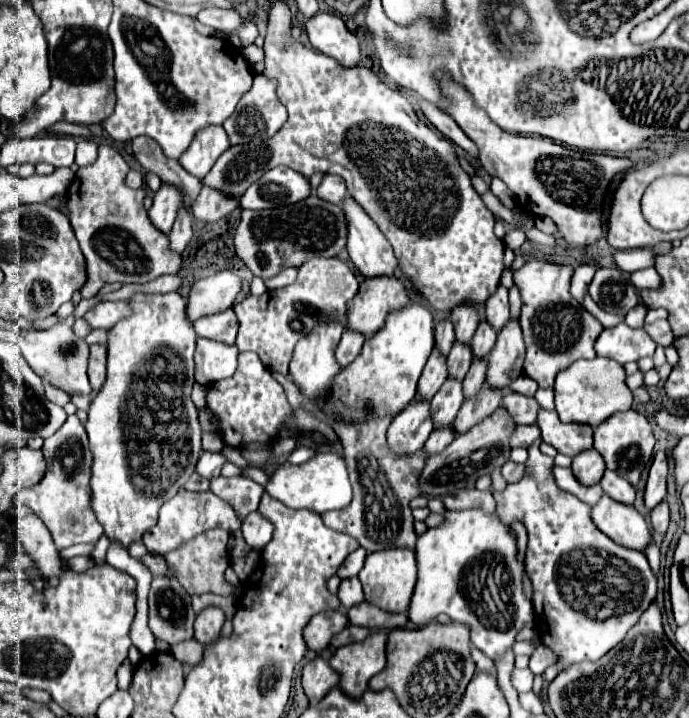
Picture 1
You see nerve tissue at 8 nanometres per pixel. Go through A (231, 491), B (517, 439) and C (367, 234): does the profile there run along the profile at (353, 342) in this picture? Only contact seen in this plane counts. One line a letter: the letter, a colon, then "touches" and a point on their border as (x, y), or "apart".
A: apart
B: apart
C: apart

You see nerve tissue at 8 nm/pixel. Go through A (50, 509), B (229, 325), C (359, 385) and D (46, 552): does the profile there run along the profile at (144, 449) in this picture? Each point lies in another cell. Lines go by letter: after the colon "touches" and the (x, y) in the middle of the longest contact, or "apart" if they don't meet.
A: touches (90, 490)
B: touches (194, 329)
C: apart
D: apart

